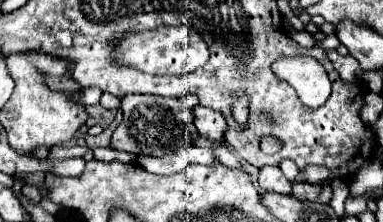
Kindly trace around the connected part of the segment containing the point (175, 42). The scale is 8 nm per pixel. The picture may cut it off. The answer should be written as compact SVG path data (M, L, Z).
M164 25L156 27L150 31L138 31L130 33L128 37L122 39L122 45L114 51L114 57L118 61L128 63L142 73L152 73L152 75L186 75L196 71L208 61L208 45L200 37L200 33L192 27L186 25Z

